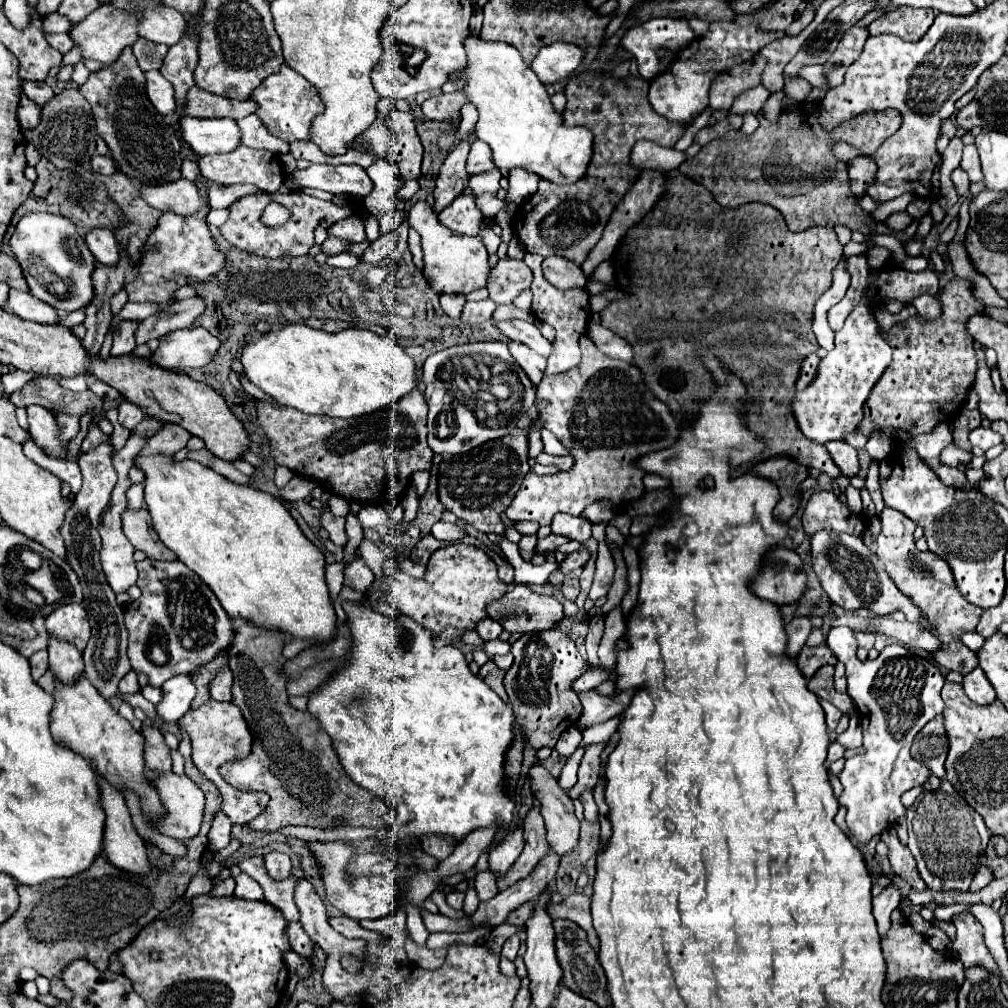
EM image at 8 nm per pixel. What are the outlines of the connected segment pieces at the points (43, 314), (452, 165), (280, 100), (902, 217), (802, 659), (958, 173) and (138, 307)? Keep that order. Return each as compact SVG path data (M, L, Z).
M10 289L6 309L10 313L18 315L20 319L34 321L34 323L48 323L50 325L50 323L56 323L60 319L60 315L54 307L48 307L48 303L36 299L30 291Z
M472 135L464 141L460 141L452 149L452 153L446 157L446 161L442 163L438 179L436 179L436 189L434 189L434 197L436 197L434 213L436 215L440 215L440 211L446 209L468 187L468 173L464 169L464 163L466 163L466 157L470 151L470 143L474 139L476 137Z
M282 65L278 73L266 77L260 87L256 87L250 95L250 99L258 105L256 115L260 117L260 121L266 125L266 129L286 141L286 143L294 143L294 141L308 141L310 139L310 129L312 129L312 121L324 113L326 105L318 93L318 89L314 85L310 85L302 75L298 75L294 69L290 69L288 65Z
M902 211L902 213L894 213L894 215L890 215L890 217L886 219L886 225L892 227L892 229L904 229L904 227L908 227L910 221L912 221L910 215Z
M820 643L818 647L804 647L798 657L796 657L796 663L800 667L800 671L806 675L806 679L810 679L816 669L820 669L822 665L826 663L836 663L836 655L830 651L830 647L824 643Z
M958 167L958 169L952 173L952 181L956 183L956 191L958 191L958 195L964 197L964 195L968 193L968 187L970 187L970 179L968 179L968 175Z
M127 302L122 310L114 316L109 329L115 331L122 320L144 320L158 312L158 305L155 303L132 303Z

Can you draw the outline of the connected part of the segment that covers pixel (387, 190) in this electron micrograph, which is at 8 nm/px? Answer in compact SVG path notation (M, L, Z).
M378 159L372 167L368 167L368 177L374 181L374 191L364 199L364 205L378 219L396 209L396 191L400 187L398 167L394 163L386 163L386 159Z

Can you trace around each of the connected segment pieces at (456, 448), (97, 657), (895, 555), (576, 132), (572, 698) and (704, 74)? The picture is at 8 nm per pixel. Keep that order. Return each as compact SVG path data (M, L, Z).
M480 341L480 343L466 343L458 347L444 349L434 353L424 363L424 383L426 383L426 403L428 403L428 445L434 453L440 455L462 455L468 453L472 447L478 447L486 441L500 439L508 435L506 427L490 429L478 423L476 415L464 405L464 391L458 385L458 377L464 371L470 371L470 363L502 363L502 369L518 369L516 361L508 353L504 341Z
M104 441L98 447L80 453L78 465L82 471L82 489L74 497L72 507L66 511L64 523L60 527L60 535L66 543L66 561L74 569L74 573L80 579L80 585L84 589L84 601L82 607L88 613L88 621L92 627L92 637L88 641L88 647L84 649L84 677L90 679L90 683L100 691L100 695L110 701L118 695L118 683L120 679L132 669L128 659L128 629L122 619L122 607L116 603L116 595L112 587L106 581L106 575L100 565L100 517L106 511L110 503L110 493L116 485L116 471L112 465L112 441Z
M888 507L882 511L880 519L882 519L882 533L876 539L876 555L880 561L884 561L884 569L890 575L890 579L896 583L896 587L906 597L910 597L912 603L922 611L924 621L920 621L920 627L940 637L942 647L940 651L932 653L934 663L950 671L960 671L962 675L970 673L978 665L978 657L974 651L970 651L960 643L960 635L968 631L976 631L982 609L974 603L968 603L968 599L960 595L952 577L952 569L946 559L940 559L932 551L916 549L914 543L916 523L912 519Z
M468 35L464 39L464 49L468 55L468 65L460 71L454 71L450 75L450 81L452 83L462 81L464 87L460 91L478 109L478 123L474 131L480 141L486 141L492 147L494 165L500 171L510 171L514 167L526 167L538 173L540 177L550 179L560 185L574 183L576 179L580 179L592 157L592 133L586 127L564 127L562 117L554 113L552 109L546 87L540 83L536 73L524 63L520 51L502 41L484 41L478 35Z
M560 629L522 635L512 643L510 651L514 655L514 663L506 671L504 687L514 705L514 717L522 725L532 747L552 749L560 735L580 717L580 701L572 691L572 683L588 669L588 663L580 659L576 645Z
M732 21L711 23L706 37L702 37L700 41L694 39L686 49L678 53L674 65L670 65L668 69L668 75L656 75L650 81L648 101L652 109L670 121L694 119L708 107L710 83L720 71L730 69L732 65L736 65L736 61L742 63L746 59L752 59L764 45L784 36L784 31L766 33L760 31L756 25L740 26Z

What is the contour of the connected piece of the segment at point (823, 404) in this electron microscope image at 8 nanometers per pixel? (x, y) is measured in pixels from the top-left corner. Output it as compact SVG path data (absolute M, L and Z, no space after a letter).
M862 307L854 309L844 327L836 333L834 351L820 361L816 379L810 387L798 393L792 403L802 433L820 445L830 441L846 441L848 433L858 433L858 425L864 419L864 403L890 361L892 349L880 335L874 313L864 311Z

